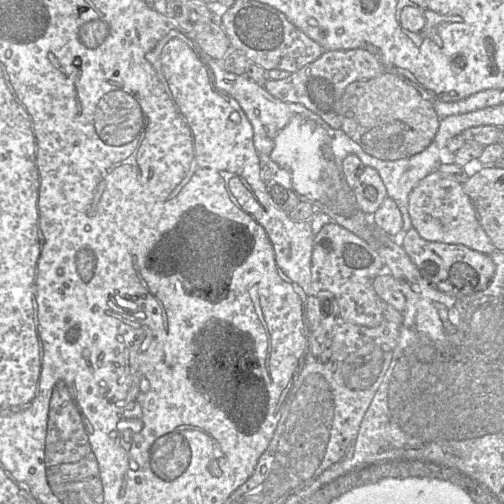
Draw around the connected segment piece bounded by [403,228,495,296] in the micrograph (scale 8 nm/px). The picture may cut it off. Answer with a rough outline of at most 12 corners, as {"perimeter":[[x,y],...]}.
{"perimeter":[[411,228],[403,249],[445,294],[484,290],[495,274],[489,255],[423,239]]}

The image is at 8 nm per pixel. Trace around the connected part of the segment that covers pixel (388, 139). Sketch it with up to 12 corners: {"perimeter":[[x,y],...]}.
{"perimeter":[[401,74],[350,84],[342,129],[380,160],[433,141],[432,102]]}

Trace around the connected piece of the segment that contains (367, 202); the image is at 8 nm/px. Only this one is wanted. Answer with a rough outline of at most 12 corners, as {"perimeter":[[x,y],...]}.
{"perimeter":[[363,169],[354,192],[373,215],[388,197],[379,173]]}

